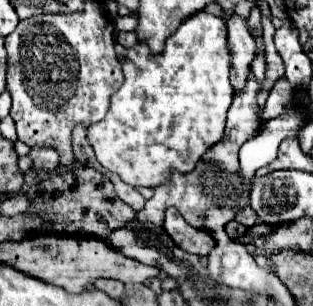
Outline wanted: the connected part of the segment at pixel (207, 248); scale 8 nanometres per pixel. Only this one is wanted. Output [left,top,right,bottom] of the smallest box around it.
[165,208,215,256]

